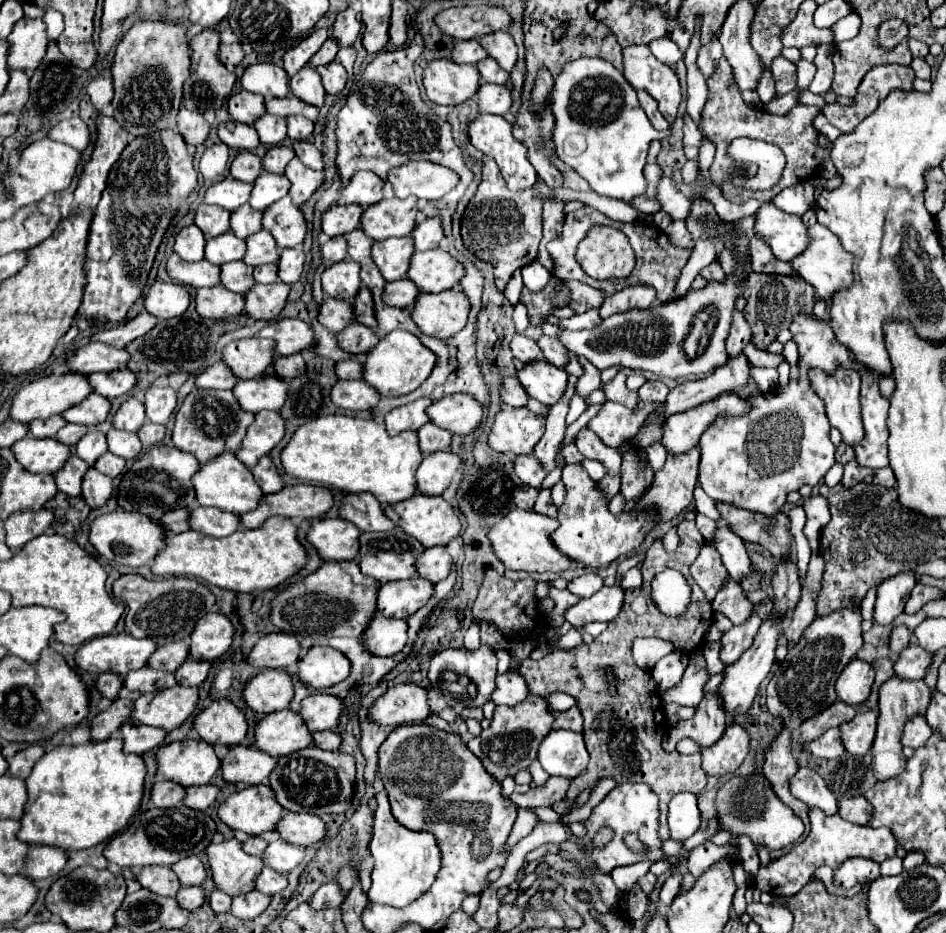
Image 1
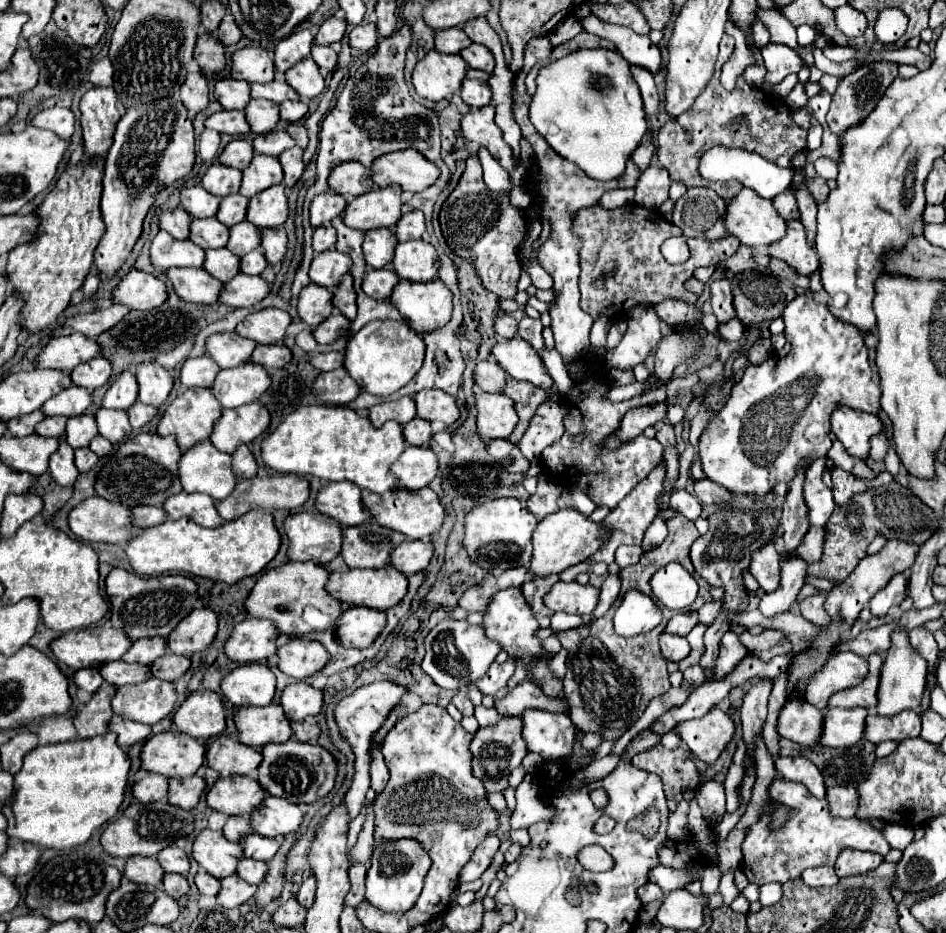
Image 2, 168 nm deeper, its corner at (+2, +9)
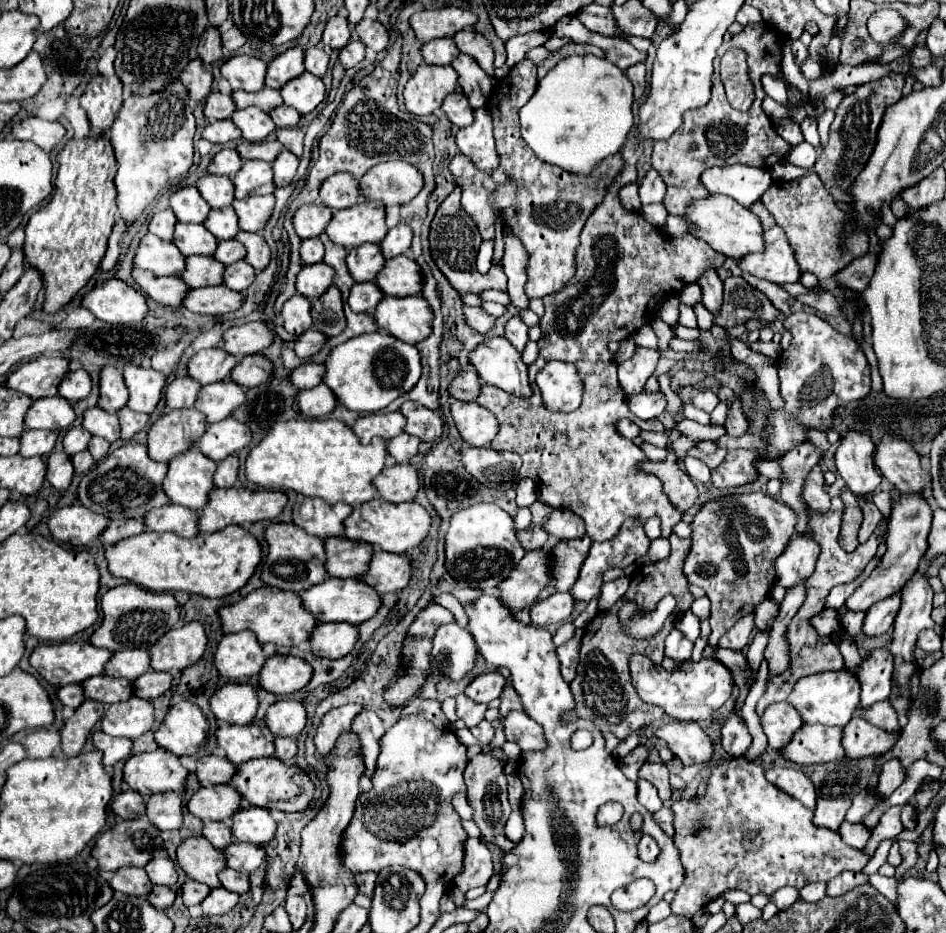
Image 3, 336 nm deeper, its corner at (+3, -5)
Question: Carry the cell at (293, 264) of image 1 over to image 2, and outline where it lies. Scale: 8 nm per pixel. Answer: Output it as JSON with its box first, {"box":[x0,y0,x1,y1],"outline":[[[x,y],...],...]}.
{"box":[260,227,286,265],"outline":[[[276,227],[276,229],[262,229],[260,233],[260,247],[264,251],[264,257],[268,263],[276,265],[282,263],[284,255],[286,255],[286,231],[284,227]]]}

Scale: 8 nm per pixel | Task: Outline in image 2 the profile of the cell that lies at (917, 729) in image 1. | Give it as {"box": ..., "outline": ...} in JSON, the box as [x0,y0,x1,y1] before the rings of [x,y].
{"box":[864,711,922,745],"outline":[[[902,711],[892,717],[880,717],[878,713],[868,713],[864,725],[864,739],[878,745],[880,741],[904,741],[910,737],[918,737],[922,729],[922,721],[916,711]]]}

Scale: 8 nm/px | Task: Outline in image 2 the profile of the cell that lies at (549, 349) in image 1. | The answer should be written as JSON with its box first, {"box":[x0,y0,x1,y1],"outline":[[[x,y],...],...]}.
{"box":[518,317,544,351],"outline":[[[522,317],[518,321],[518,335],[528,341],[536,351],[540,351],[544,347],[544,339],[542,339],[542,323],[540,319],[530,319],[530,317]]]}

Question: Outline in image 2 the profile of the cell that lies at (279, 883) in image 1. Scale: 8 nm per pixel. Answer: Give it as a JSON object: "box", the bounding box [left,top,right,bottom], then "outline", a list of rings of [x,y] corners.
{"box":[236,859,266,885],"outline":[[[240,859],[238,867],[236,867],[236,875],[252,885],[258,885],[262,881],[262,877],[266,875],[266,863],[254,861],[254,859]]]}

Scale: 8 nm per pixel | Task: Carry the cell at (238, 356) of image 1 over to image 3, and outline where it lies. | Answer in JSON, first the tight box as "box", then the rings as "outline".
{"box":[187,349,239,385],"outline":[[[205,349],[205,351],[199,351],[191,359],[187,373],[193,379],[197,379],[201,385],[209,385],[209,383],[227,379],[237,363],[239,363],[239,359],[235,355],[229,355],[227,351]]]}

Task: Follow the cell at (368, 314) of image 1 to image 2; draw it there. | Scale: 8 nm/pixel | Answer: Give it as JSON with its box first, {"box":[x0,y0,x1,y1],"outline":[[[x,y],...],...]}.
{"box":[332,273,356,321],"outline":[[[350,273],[342,275],[338,287],[332,291],[332,305],[348,319],[352,321],[356,317],[356,293],[352,287],[352,277]]]}

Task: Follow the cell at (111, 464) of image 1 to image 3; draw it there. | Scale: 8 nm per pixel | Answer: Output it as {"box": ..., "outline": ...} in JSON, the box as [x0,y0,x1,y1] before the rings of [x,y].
{"box":[89,437,109,461],"outline":[[[93,437],[91,443],[89,443],[89,453],[93,455],[95,461],[101,461],[109,453],[109,443],[101,437]]]}

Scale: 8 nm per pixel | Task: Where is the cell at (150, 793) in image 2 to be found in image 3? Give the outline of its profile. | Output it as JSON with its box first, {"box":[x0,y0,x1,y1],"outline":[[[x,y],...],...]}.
{"box":[111,791,145,819],"outline":[[[123,791],[111,801],[111,811],[121,819],[137,819],[145,813],[145,797],[137,795],[137,791]]]}

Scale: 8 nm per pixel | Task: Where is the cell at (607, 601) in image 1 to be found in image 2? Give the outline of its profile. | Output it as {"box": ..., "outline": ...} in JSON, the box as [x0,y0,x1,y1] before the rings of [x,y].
{"box":[544,581,598,615],"outline":[[[558,581],[544,595],[544,605],[552,611],[564,611],[574,615],[592,615],[598,603],[598,589],[592,585],[580,585],[576,581]]]}

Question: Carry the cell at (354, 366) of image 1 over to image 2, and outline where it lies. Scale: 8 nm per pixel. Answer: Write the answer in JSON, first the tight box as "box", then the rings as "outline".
{"box":[310,353,342,371],"outline":[[[318,353],[310,357],[310,363],[318,371],[332,371],[342,367],[342,353]]]}

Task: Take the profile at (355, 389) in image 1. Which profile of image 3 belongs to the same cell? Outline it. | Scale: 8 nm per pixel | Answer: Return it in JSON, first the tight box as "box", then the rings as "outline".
{"box":[297,383,337,419],"outline":[[[321,383],[313,389],[299,391],[297,405],[303,415],[307,415],[309,419],[317,419],[317,417],[329,415],[335,409],[337,399],[333,397],[333,391],[329,391],[329,387],[325,387],[325,383]]]}

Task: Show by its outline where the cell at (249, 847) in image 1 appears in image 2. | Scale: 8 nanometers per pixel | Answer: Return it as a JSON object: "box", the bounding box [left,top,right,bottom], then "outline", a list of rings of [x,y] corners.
{"box":[222,815,250,841],"outline":[[[234,815],[234,817],[228,817],[222,833],[226,839],[230,841],[238,841],[238,837],[244,837],[246,833],[250,833],[250,817],[246,815]]]}

